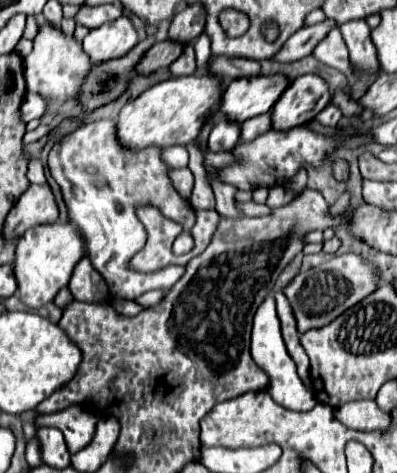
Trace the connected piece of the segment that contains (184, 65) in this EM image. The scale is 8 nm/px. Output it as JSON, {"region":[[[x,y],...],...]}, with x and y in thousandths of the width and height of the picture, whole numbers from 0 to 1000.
{"region":[[[471,93],[456,123],[446,123],[446,131],[436,131],[426,140],[431,156],[441,161],[466,161],[466,156],[486,156],[491,152],[491,114],[486,114],[486,93]]]}

